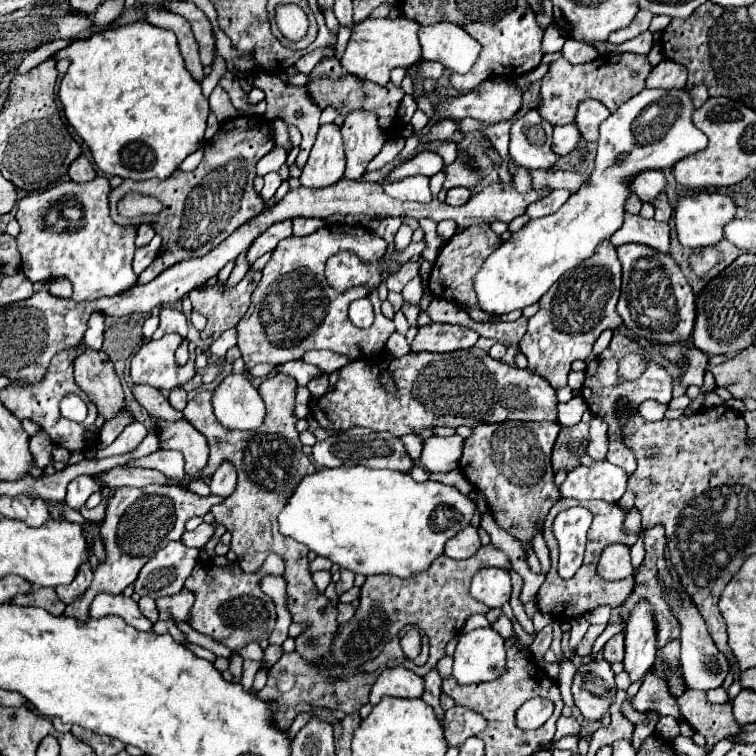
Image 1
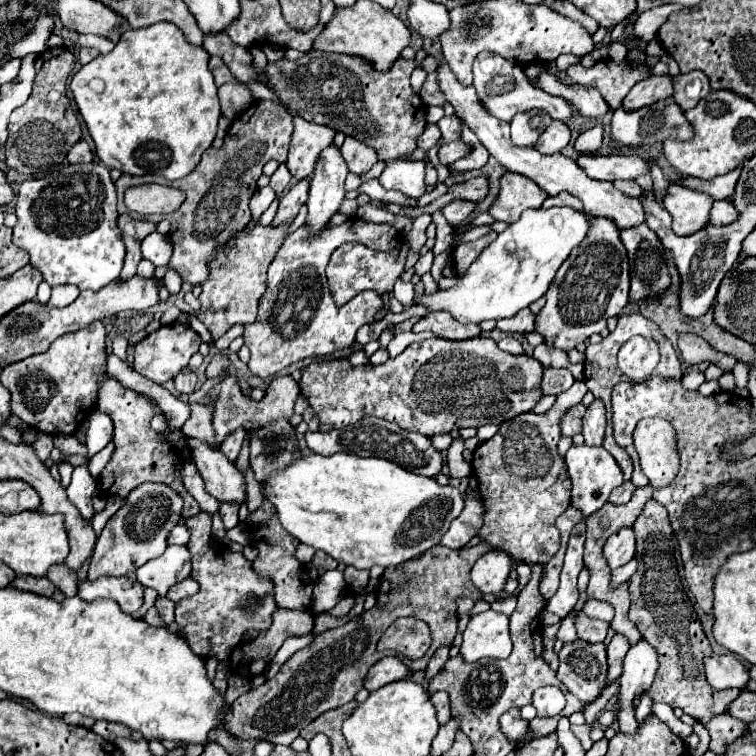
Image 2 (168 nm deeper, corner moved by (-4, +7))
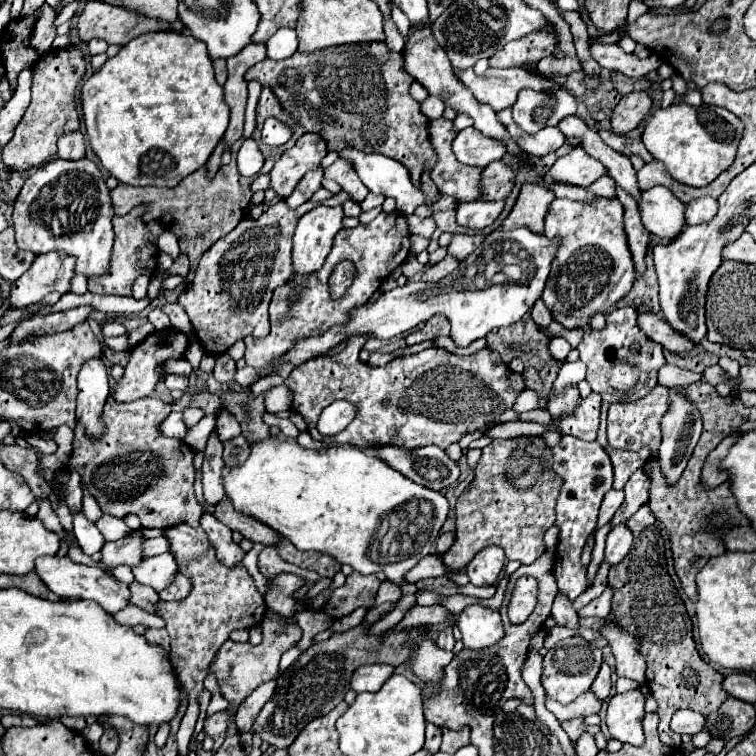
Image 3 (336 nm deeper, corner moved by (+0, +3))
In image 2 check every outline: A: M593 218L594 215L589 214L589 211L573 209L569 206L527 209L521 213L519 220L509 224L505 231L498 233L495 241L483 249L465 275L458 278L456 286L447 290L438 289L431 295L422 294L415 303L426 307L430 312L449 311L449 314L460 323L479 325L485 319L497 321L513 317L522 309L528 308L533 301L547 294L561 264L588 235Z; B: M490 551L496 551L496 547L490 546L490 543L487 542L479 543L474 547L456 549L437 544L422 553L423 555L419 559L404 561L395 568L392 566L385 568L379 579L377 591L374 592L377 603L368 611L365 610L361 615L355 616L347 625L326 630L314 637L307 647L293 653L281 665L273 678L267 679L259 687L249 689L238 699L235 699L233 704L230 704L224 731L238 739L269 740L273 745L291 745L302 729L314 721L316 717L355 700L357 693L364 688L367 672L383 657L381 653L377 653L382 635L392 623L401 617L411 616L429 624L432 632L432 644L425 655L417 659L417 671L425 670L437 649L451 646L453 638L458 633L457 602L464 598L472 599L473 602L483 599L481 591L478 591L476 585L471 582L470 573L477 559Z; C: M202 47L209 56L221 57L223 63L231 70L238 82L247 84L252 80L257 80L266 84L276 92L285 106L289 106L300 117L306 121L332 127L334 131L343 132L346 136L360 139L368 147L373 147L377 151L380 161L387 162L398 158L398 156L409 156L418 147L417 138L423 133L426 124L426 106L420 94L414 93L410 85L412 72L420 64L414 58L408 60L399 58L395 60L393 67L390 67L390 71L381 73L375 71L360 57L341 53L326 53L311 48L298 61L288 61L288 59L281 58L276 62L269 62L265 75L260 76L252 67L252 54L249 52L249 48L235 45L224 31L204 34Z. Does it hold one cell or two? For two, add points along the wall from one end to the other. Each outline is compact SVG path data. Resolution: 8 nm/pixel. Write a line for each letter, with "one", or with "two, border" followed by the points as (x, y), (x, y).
A: one
B: one
C: one

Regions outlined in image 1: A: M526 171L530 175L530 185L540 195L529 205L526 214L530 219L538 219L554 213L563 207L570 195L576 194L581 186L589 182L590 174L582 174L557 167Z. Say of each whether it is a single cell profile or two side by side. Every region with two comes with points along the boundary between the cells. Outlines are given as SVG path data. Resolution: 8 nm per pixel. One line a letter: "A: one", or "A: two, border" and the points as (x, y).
A: two, border (570, 194), (566, 189), (559, 188), (540, 197)

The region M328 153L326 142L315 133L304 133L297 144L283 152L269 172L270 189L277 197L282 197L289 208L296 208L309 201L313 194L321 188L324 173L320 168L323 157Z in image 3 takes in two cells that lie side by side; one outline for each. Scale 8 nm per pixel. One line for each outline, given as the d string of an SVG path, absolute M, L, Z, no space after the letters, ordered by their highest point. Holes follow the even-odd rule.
M304 133L297 144L283 152L273 165L268 174L270 189L277 197L289 197L305 173L320 168L326 153L328 148L322 137L315 133Z
M322 168L313 169L303 175L298 183L296 183L295 190L291 192L289 197L285 198L285 203L289 208L296 208L299 205L309 201L313 194L321 188L324 173Z

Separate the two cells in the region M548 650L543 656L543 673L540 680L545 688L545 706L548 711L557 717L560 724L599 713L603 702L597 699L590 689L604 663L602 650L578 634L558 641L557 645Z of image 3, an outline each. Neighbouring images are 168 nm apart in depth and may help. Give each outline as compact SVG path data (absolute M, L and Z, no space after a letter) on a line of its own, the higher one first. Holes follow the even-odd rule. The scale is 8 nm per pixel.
M578 634L558 641L557 645L548 650L543 656L543 673L540 680L545 688L545 694L562 705L572 704L577 697L591 689L592 683L604 663L602 650L591 645Z
M590 690L568 705L562 705L552 697L546 696L545 698L545 706L550 713L557 717L560 724L570 719L587 718L591 714L597 714L600 712L602 703L602 700L597 699Z

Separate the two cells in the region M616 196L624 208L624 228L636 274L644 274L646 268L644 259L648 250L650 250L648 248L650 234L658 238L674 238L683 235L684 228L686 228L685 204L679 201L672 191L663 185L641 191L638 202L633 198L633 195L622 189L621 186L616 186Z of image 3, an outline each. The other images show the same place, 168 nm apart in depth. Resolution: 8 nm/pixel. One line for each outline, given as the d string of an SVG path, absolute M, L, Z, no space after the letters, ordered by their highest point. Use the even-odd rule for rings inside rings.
M663 185L641 191L637 203L641 222L649 234L658 238L683 235L686 228L685 204Z
M616 186L616 196L624 208L624 228L628 238L630 254L632 254L636 274L644 274L646 264L644 259L648 253L649 231L641 222L637 200L628 191Z

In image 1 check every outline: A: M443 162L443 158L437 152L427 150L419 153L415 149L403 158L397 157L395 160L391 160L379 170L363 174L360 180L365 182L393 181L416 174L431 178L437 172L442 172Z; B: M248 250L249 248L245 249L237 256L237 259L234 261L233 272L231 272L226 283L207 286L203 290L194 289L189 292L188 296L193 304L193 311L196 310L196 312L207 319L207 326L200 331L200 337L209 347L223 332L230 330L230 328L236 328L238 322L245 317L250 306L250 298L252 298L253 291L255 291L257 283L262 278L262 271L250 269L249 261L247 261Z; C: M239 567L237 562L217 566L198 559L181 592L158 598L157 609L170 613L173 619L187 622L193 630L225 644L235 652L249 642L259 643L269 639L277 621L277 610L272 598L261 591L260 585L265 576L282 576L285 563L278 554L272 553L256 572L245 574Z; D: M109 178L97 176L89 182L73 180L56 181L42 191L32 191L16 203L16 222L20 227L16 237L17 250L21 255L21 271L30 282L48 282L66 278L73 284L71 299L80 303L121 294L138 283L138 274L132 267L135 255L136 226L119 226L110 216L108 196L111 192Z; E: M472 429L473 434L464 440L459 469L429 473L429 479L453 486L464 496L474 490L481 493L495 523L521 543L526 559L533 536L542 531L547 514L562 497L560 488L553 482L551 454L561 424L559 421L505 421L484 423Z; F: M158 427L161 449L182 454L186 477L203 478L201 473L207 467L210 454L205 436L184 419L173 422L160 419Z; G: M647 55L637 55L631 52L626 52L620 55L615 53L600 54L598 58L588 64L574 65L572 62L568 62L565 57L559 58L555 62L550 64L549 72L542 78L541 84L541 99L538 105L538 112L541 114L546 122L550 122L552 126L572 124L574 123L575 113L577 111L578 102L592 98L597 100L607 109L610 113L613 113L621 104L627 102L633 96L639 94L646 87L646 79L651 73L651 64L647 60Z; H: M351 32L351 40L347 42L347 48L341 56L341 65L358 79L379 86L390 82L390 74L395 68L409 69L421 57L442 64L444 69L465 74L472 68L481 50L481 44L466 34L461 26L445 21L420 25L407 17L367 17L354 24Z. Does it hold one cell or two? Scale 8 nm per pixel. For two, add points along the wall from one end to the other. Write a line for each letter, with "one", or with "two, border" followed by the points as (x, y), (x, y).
A: two, border (418, 153), (397, 165), (385, 179)
B: two, border (249, 268), (234, 285), (227, 287), (226, 283)
C: two, border (184, 587), (194, 597), (188, 613), (188, 622)
D: one
E: two, border (460, 468), (460, 471), (475, 489)
F: one
G: one
H: two, border (420, 25), (417, 31), (417, 38), (422, 56)

